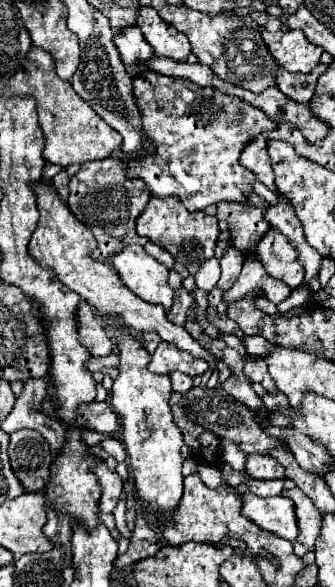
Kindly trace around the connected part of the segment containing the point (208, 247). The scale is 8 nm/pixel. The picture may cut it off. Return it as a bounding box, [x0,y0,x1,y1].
[136,196,220,274]

